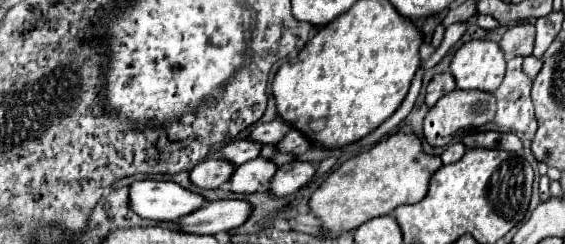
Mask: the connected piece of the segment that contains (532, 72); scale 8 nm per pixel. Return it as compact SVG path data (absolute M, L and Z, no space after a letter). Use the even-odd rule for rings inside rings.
M527 56L527 58L523 58L523 72L529 76L529 78L535 78L537 76L537 72L541 70L541 60L537 60L535 56Z

